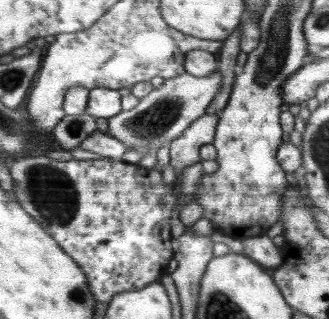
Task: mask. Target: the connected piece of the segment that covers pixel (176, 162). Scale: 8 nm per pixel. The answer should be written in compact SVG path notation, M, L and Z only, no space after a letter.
M220 112L202 114L183 135L170 143L170 166L176 176L171 180L172 192L176 196L176 207L179 207L179 179L183 171L192 164L200 162L200 148L204 144L212 144L216 136L216 128L220 122Z

